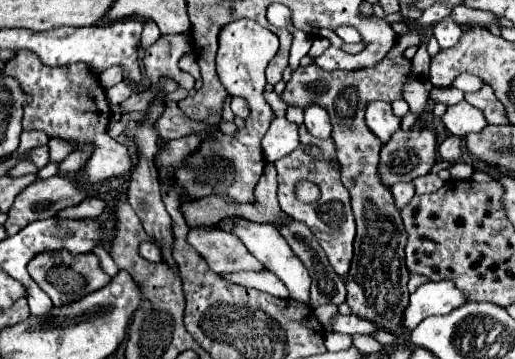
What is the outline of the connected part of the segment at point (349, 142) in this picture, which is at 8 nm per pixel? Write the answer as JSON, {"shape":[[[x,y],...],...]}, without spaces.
{"shape":[[[409,27],[411,33],[409,35],[399,35],[397,37],[397,45],[391,49],[391,53],[385,57],[385,61],[381,61],[381,65],[375,65],[373,69],[359,69],[359,71],[325,71],[321,67],[317,67],[315,63],[307,65],[307,67],[297,67],[291,75],[291,79],[285,85],[285,91],[281,93],[283,101],[287,105],[293,107],[301,107],[305,109],[311,103],[319,103],[323,109],[327,109],[329,117],[331,117],[331,125],[333,125],[333,141],[337,147],[337,159],[341,163],[341,181],[343,185],[349,189],[351,195],[351,205],[353,205],[353,215],[355,215],[355,223],[357,223],[357,237],[355,237],[355,257],[351,261],[351,269],[347,275],[347,305],[351,307],[351,313],[371,321],[375,327],[385,329],[393,335],[399,335],[399,331],[403,329],[403,313],[409,305],[409,291],[407,291],[407,279],[409,279],[409,271],[405,267],[405,243],[407,243],[407,233],[405,227],[401,225],[401,213],[395,205],[395,199],[391,195],[391,189],[387,185],[383,185],[381,177],[379,177],[379,151],[383,147],[383,143],[371,135],[371,131],[367,129],[365,123],[365,109],[371,101],[395,101],[403,97],[403,85],[409,79],[417,79],[411,73],[411,61],[407,61],[403,57],[403,51],[411,45],[419,43],[419,33]]]}

